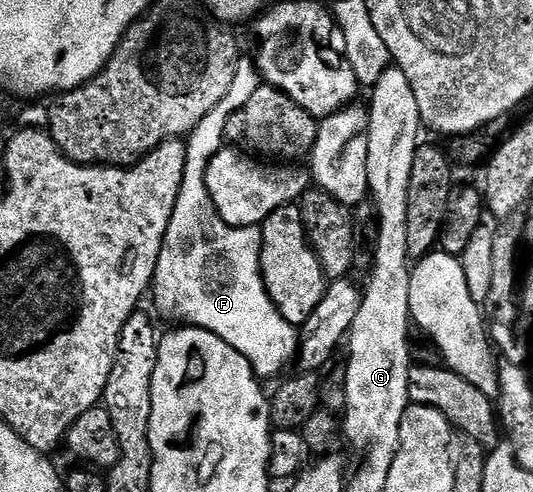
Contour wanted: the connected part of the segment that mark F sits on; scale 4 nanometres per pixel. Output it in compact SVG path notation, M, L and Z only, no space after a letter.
M240 60L235 65L235 75L233 76L233 84L229 84L229 92L225 92L225 100L221 100L221 104L217 104L217 108L213 108L213 112L209 112L209 116L205 116L205 120L201 120L201 124L197 124L197 128L192 130L186 139L187 159L185 160L185 176L181 180L181 192L177 196L177 204L173 208L173 216L169 220L169 228L165 232L165 240L161 248L161 256L157 260L157 268L155 269L155 281L153 283L153 295L155 294L155 306L167 318L172 318L172 323L182 324L184 326L196 326L202 330L213 332L217 336L221 336L221 340L225 340L225 344L229 344L234 350L239 352L241 356L245 356L245 360L251 362L251 367L255 369L256 375L260 379L266 380L274 374L279 374L283 370L283 365L292 358L297 352L297 330L296 327L289 325L281 316L281 312L277 312L277 308L273 304L273 300L269 300L267 289L263 283L263 277L259 271L259 253L261 252L261 240L263 239L263 231L259 226L230 226L225 224L225 220L221 220L221 216L216 213L215 206L211 203L211 197L207 191L207 168L213 156L224 149L225 143L223 133L225 132L225 120L231 114L238 114L243 107L249 104L249 100L253 96L253 92L257 92L257 88L261 85L261 79L258 70L250 61Z

